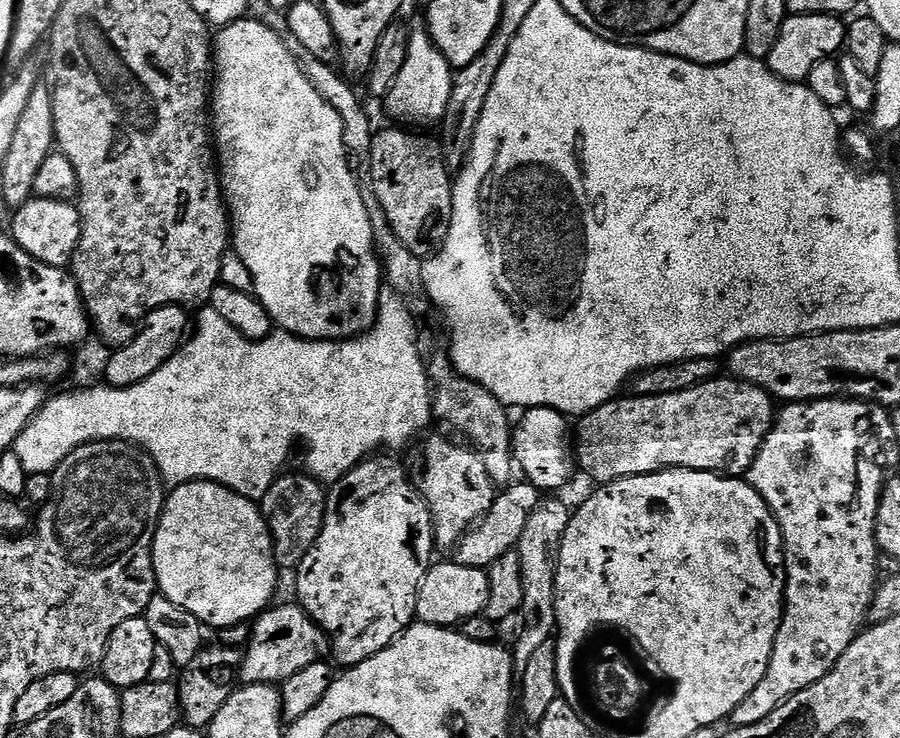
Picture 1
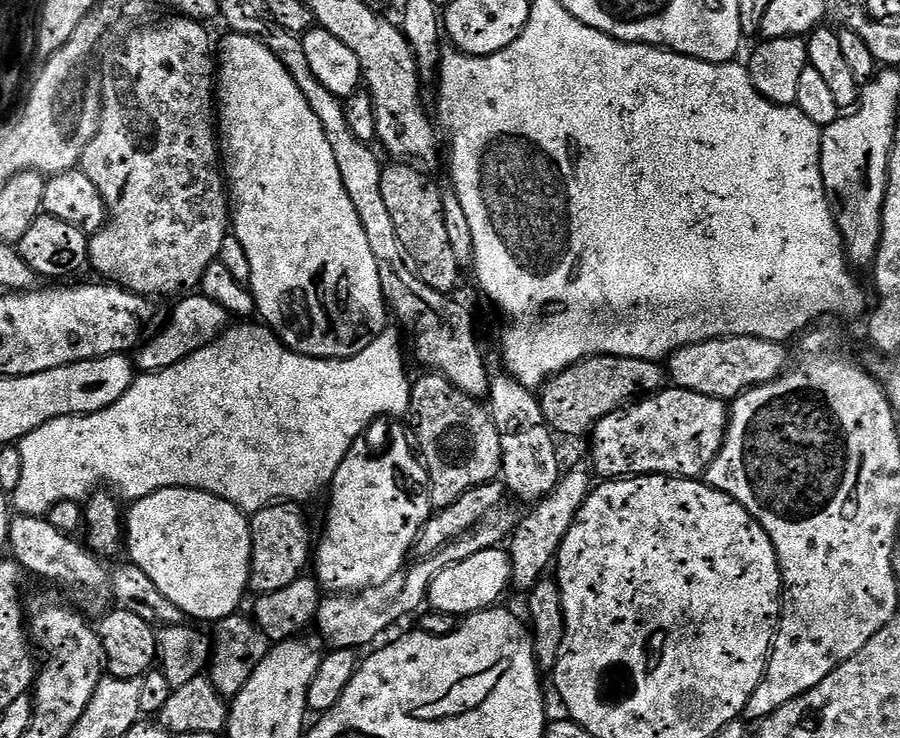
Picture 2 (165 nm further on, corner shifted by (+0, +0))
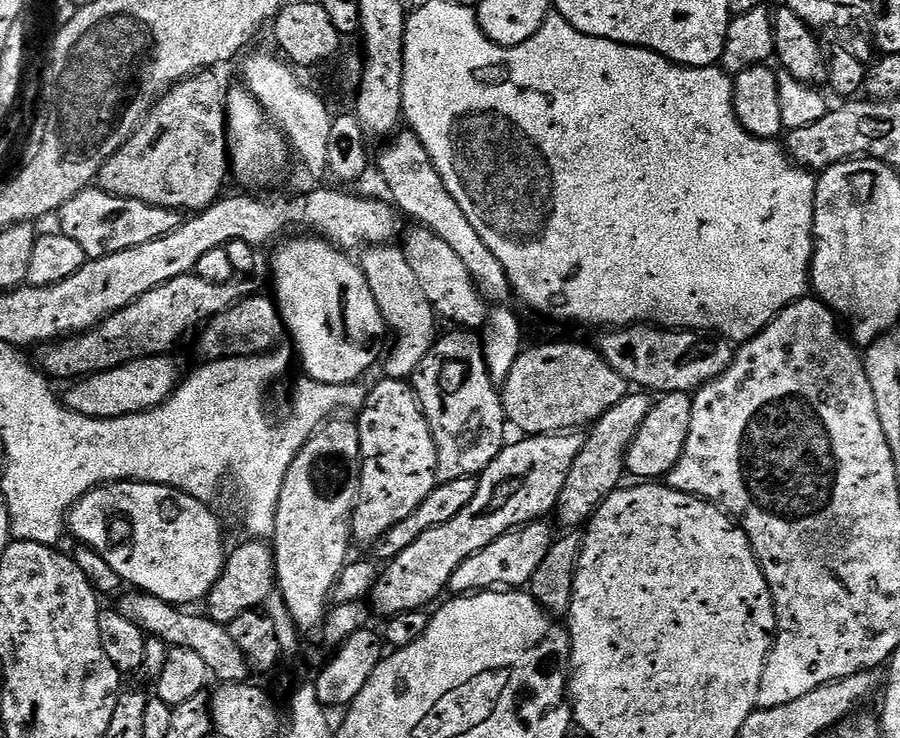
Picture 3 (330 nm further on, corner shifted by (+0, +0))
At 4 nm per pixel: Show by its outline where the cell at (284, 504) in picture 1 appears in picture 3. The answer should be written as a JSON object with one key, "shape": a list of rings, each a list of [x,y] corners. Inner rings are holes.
{"shape":[[[260,538],[245,539],[245,544],[240,544],[236,549],[227,553],[224,569],[214,582],[212,589],[206,597],[207,615],[214,622],[227,626],[238,618],[238,614],[250,612],[264,606],[264,603],[273,599],[277,591],[276,583],[276,553],[271,543]],[[264,543],[264,544],[263,544]]]}

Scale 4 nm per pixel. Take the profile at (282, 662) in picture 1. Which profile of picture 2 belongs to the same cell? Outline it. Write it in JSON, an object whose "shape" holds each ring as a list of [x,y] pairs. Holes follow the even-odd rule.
{"shape":[[[500,510],[489,515],[472,531],[449,542],[438,554],[434,554],[428,560],[415,561],[411,566],[403,569],[399,578],[379,588],[365,588],[364,591],[355,594],[325,595],[318,606],[314,628],[320,631],[321,638],[329,644],[327,647],[332,650],[338,648],[367,649],[369,646],[375,645],[377,643],[375,640],[387,628],[394,627],[403,616],[408,616],[411,612],[416,611],[419,613],[425,607],[430,582],[434,582],[434,578],[438,578],[438,574],[442,574],[442,570],[446,570],[446,566],[466,562],[466,558],[470,558],[470,554],[478,554],[482,550],[501,547],[509,539],[518,520],[517,517],[514,518],[510,513],[504,511]]]}

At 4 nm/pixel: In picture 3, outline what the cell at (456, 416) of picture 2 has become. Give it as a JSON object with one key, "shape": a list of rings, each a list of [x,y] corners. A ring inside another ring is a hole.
{"shape":[[[448,330],[433,344],[430,354],[422,358],[422,366],[418,366],[414,377],[416,397],[432,427],[432,437],[438,450],[438,466],[436,467],[436,479],[443,482],[454,478],[466,478],[467,476],[479,477],[481,472],[498,458],[503,450],[506,437],[504,437],[504,424],[506,428],[506,417],[504,415],[504,402],[498,391],[497,381],[493,380],[488,372],[484,361],[484,346],[479,339],[476,340],[471,331]]]}

